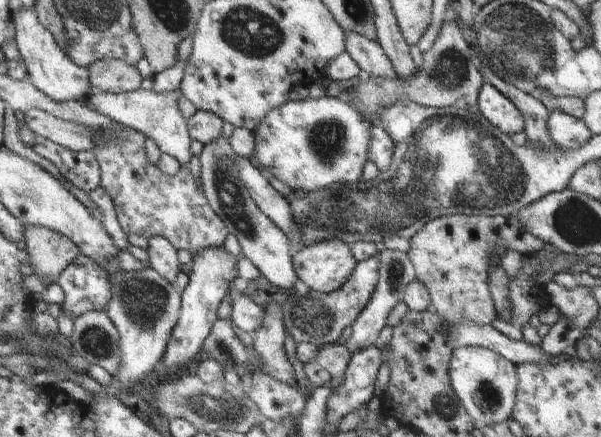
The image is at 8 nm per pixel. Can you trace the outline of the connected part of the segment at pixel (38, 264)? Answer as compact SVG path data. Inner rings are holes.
M25 225L23 235L23 248L30 255L33 275L42 279L52 279L56 282L61 272L80 257L80 249L74 241L46 227Z

